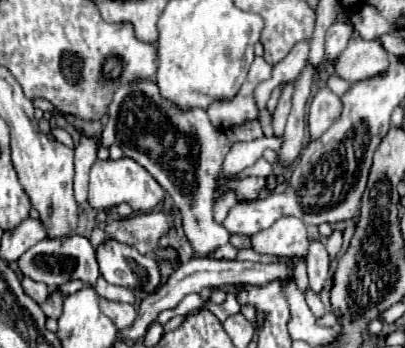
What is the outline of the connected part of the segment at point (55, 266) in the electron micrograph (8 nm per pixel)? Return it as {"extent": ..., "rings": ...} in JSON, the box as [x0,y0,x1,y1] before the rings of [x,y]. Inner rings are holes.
{"extent":[17,235,99,287],"rings":[[[71,235],[65,239],[43,239],[37,245],[33,245],[29,251],[25,251],[17,263],[25,277],[31,277],[33,281],[41,281],[49,287],[63,285],[71,279],[81,279],[87,285],[95,285],[95,281],[99,277],[95,249],[91,247],[89,239],[85,239],[81,235]]]}

